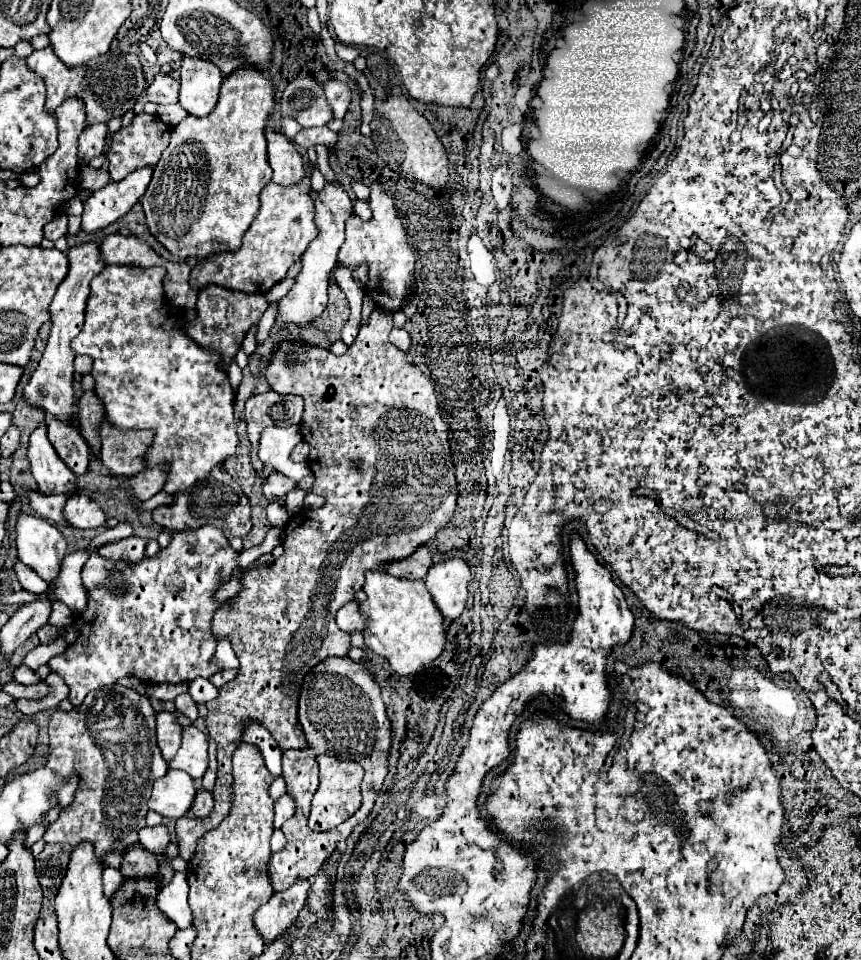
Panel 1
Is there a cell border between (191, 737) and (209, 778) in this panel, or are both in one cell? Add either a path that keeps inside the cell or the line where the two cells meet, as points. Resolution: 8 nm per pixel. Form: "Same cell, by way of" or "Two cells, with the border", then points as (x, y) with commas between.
Two cells, with the border (198, 783), (204, 777), (204, 774), (208, 769), (209, 737)

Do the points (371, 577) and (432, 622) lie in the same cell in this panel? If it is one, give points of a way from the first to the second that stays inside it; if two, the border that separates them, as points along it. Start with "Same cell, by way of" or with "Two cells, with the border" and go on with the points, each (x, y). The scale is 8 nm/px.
Same cell, by way of (410, 594)

